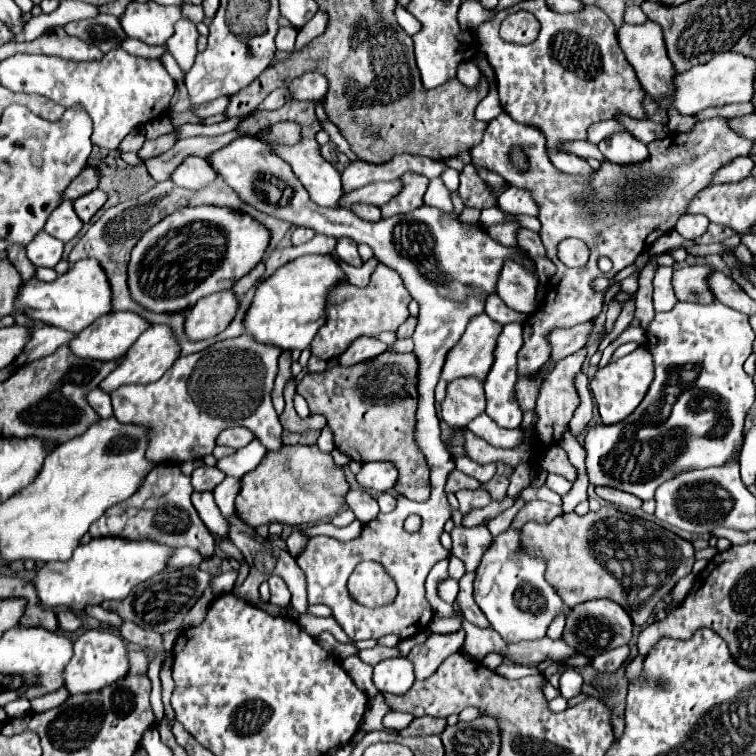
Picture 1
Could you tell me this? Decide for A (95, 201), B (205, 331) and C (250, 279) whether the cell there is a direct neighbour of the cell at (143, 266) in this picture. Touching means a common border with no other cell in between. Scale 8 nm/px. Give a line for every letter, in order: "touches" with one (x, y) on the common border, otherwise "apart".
A: apart
B: touches (206, 296)
C: touches (248, 272)

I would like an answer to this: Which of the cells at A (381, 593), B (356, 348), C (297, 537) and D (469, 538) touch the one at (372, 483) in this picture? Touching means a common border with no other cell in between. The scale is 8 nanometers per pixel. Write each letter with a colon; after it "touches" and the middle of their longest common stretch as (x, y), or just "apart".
A: apart
B: apart
C: apart
D: apart

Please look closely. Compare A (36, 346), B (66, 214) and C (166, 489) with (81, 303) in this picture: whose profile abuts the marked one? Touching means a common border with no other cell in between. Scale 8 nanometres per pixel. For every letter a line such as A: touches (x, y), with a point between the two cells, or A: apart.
A: touches (58, 327)
B: apart
C: apart

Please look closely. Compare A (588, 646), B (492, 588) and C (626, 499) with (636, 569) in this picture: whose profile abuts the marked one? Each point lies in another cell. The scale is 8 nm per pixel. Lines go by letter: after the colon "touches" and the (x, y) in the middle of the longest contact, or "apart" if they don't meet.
A: touches (608, 599)
B: touches (545, 569)
C: touches (616, 506)

